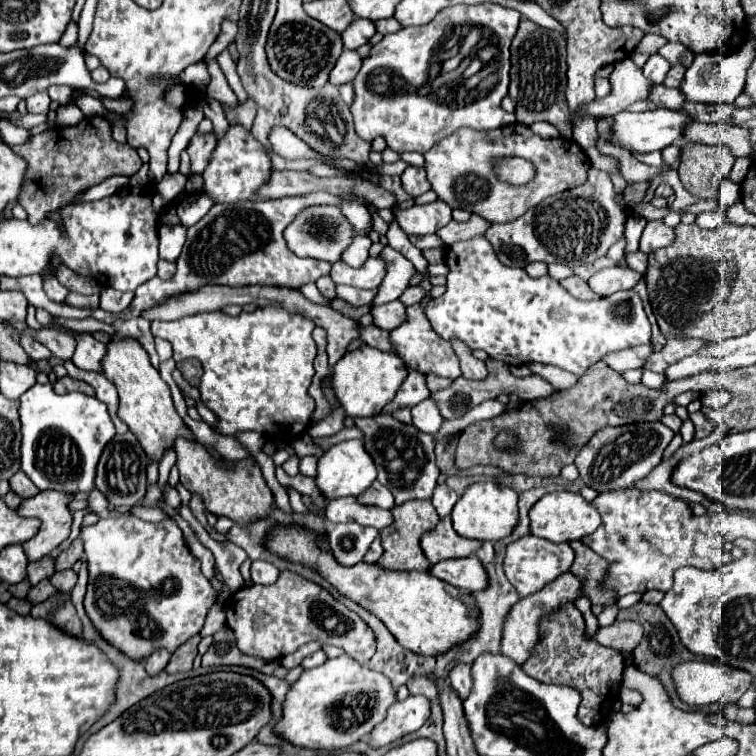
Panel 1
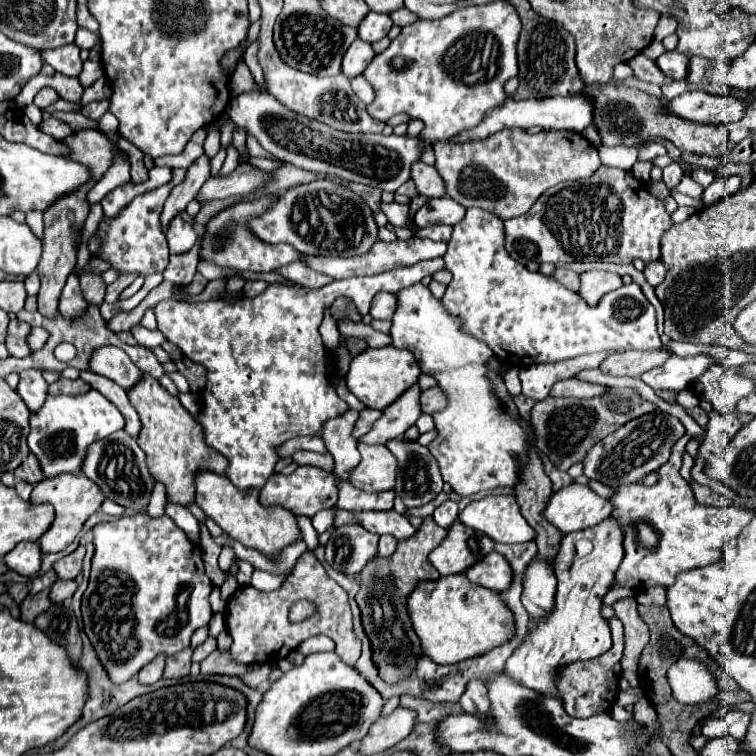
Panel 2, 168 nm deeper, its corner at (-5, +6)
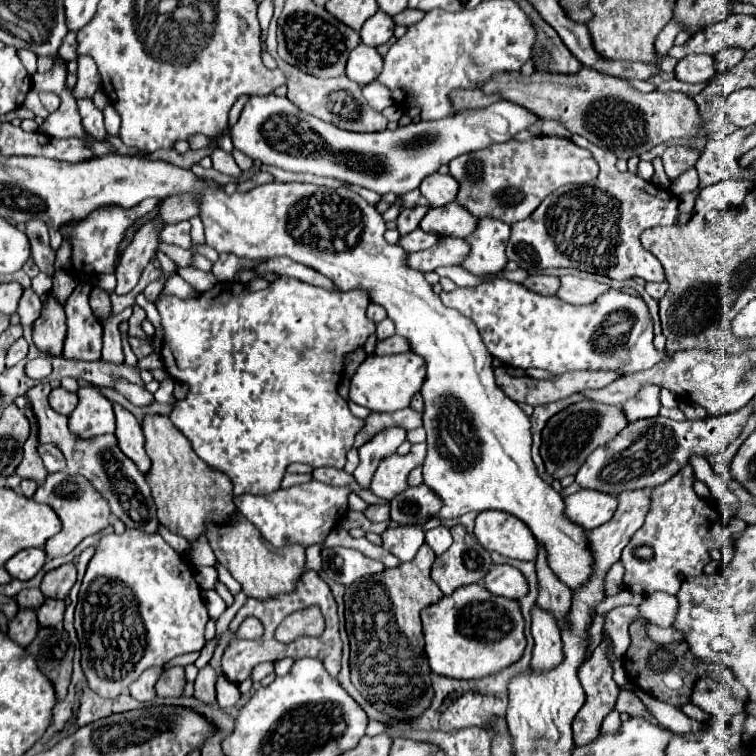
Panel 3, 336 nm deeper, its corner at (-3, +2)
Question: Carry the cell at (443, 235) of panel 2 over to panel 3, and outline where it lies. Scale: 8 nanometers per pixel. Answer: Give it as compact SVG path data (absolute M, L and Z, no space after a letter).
M416 229L416 231L400 237L400 243L398 243L398 245L400 245L404 251L410 253L410 251L428 249L428 247L432 247L432 245L436 245L436 243L438 243L438 235L426 233L426 231L422 231L422 229Z

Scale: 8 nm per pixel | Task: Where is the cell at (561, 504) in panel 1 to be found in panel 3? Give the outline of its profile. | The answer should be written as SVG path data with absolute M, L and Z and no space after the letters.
M580 489L574 495L564 497L564 515L568 521L590 531L608 523L616 511L616 497L598 493L594 489Z

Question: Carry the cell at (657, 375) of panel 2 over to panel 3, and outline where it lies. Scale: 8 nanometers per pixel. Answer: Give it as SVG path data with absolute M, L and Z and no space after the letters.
M646 385L646 389L642 389L642 393L638 393L638 397L632 397L630 401L626 401L622 405L628 421L636 421L636 419L646 419L646 417L654 417L660 413L660 385Z

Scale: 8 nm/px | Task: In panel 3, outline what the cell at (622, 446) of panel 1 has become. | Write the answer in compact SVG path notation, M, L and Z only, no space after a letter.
M746 405L742 411L720 415L720 417L706 417L698 421L674 421L662 415L652 419L634 421L624 427L610 443L604 447L594 449L586 463L576 473L576 483L584 489L596 489L608 495L620 495L622 491L630 489L646 489L656 487L668 481L674 473L678 473L690 455L712 455L724 451L742 431L752 407Z

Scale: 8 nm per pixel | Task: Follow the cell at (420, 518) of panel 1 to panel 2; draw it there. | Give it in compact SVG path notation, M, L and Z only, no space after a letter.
M426 517L422 527L416 531L416 537L400 541L392 557L370 561L360 571L360 591L356 593L356 603L362 611L364 631L372 643L372 661L380 665L380 677L388 685L408 679L418 659L424 655L420 639L412 627L406 603L408 595L420 581L440 579L440 573L436 573L428 563L428 553L436 549L444 541L444 537L446 529L440 529L436 523L432 523L432 517Z

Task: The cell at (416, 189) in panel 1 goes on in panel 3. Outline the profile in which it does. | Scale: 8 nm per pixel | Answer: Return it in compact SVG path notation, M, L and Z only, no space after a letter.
M432 173L430 177L424 177L422 179L420 191L428 199L430 207L442 207L442 205L446 205L446 203L450 203L450 201L456 199L458 183L450 175Z

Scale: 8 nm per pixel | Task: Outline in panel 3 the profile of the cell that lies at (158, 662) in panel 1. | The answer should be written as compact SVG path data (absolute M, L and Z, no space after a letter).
M146 669L146 673L142 673L138 677L138 681L134 681L130 685L130 695L138 701L150 701L156 695L154 685L156 685L156 679L158 679L160 671L162 669Z

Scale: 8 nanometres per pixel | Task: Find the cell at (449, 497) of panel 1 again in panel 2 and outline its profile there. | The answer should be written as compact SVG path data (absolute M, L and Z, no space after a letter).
M450 499L444 501L444 503L434 511L432 519L434 519L436 525L440 525L440 527L444 527L444 529L450 529L452 523L458 519L458 505L456 505L454 501L450 501Z

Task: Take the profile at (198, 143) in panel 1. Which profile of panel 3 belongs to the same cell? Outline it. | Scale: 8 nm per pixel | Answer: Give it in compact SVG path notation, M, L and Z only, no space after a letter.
M156 217L156 221L146 223L134 237L134 241L128 245L128 249L124 251L118 267L116 267L116 293L124 295L128 291L132 291L140 279L140 273L144 271L144 267L156 257L158 253L158 241L160 241L160 233L162 233L164 225L162 219Z

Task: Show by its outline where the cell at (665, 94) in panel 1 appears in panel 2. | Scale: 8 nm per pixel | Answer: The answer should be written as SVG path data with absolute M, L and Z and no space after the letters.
M642 53L632 59L632 71L642 81L650 81L650 83L658 83L658 85L662 85L662 83L668 81L664 77L664 73L660 71L660 67L652 59L648 59L646 55L642 55Z

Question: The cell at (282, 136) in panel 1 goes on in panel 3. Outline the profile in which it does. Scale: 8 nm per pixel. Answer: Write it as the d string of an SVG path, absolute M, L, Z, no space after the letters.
M254 95L248 99L248 103L244 105L242 109L242 115L238 119L238 123L232 127L230 131L230 137L232 137L232 143L236 149L240 149L242 153L246 153L250 159L258 159L260 163L268 163L268 165L276 165L284 171L292 171L292 173L312 173L312 175L318 175L318 177L332 177L332 179L340 179L340 181L346 181L346 183L352 183L352 185L360 185L360 187L366 187L366 189L372 189L376 191L378 195L386 195L386 193L396 193L396 195L402 195L402 193L408 193L412 189L416 189L420 185L420 181L428 175L432 175L434 171L438 171L440 165L446 165L448 161L452 161L454 157L458 155L464 155L464 153L470 153L470 151L478 151L478 149L486 149L494 143L504 143L504 141L510 141L518 131L522 129L530 129L532 125L536 125L540 121L540 117L536 113L528 113L528 109L522 109L522 105L514 105L512 101L498 101L498 103L492 103L490 107L484 107L484 109L468 109L468 111L462 111L454 117L448 117L448 119L438 119L438 121L420 121L418 125L416 123L410 123L406 127L398 127L394 131L386 129L386 131L378 131L378 133L352 133L352 131L342 131L326 121L320 121L316 117L310 117L308 113L300 111L296 105L292 105L286 97L276 97L276 95Z

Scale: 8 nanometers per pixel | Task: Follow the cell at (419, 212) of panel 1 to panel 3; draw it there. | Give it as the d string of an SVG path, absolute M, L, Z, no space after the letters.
M456 201L444 207L430 209L420 223L422 231L428 231L440 237L452 237L452 235L466 237L474 231L474 227L476 227L476 217L470 217L470 213Z

